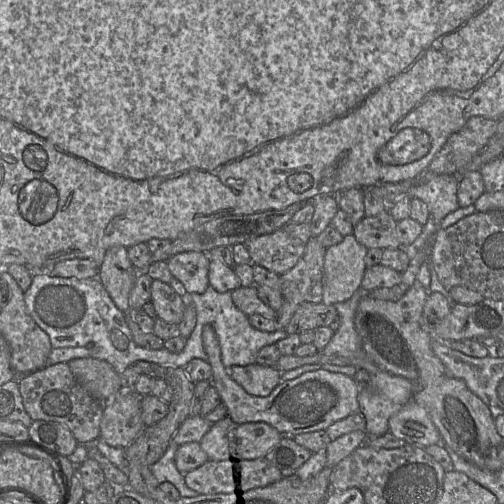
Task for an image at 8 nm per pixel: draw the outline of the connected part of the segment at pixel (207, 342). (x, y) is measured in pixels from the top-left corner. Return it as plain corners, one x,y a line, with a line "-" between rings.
211,325
204,326
202,342
207,361
213,370
211,384
219,393
227,416
235,423
265,422
283,436
294,437
298,434
327,430
336,421
359,412
360,385
352,377
319,369
306,372
292,380
281,381
266,397
253,396
228,374
222,362
219,340

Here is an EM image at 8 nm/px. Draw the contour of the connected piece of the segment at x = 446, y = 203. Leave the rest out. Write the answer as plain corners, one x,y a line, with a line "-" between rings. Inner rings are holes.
422,173
420,176
418,176
415,179
408,180
408,181
414,181
412,186
410,187
408,191
408,196
411,198
420,199
423,201
429,210
429,217
433,217
435,220
435,225
437,227
440,227
441,221
451,212
458,209
460,206
457,201
457,187
458,187
458,175
427,175
429,173

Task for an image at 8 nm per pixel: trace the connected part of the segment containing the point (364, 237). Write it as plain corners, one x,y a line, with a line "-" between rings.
385,210
374,217
363,217
353,227
352,235
367,249
403,249
396,226
397,222

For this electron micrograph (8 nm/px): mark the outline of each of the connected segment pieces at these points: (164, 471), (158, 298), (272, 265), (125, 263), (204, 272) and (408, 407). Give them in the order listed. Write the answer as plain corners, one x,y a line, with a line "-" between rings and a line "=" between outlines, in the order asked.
171,442
163,456
150,466
158,483
169,482
175,486
182,498
198,496
199,493
190,489
185,482
184,474
179,472
175,464
175,454
179,445
=
152,280
151,299
158,318
178,325
185,312
185,297
180,296
168,283
=
284,229
259,236
245,243
253,264
282,275
303,256
305,243
289,236
=
113,246
106,251
98,273
99,280
117,308
129,317
133,310
129,296
138,272
128,258
127,248
=
182,252
167,261
172,275
183,283
188,294
202,294
209,285
210,256
204,252
=
415,401
407,402
389,419
389,430
409,445
428,447
443,444
442,437
426,409

